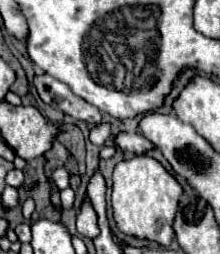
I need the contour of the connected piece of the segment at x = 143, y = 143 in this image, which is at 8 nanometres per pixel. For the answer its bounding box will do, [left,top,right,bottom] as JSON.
[115,133,153,155]

